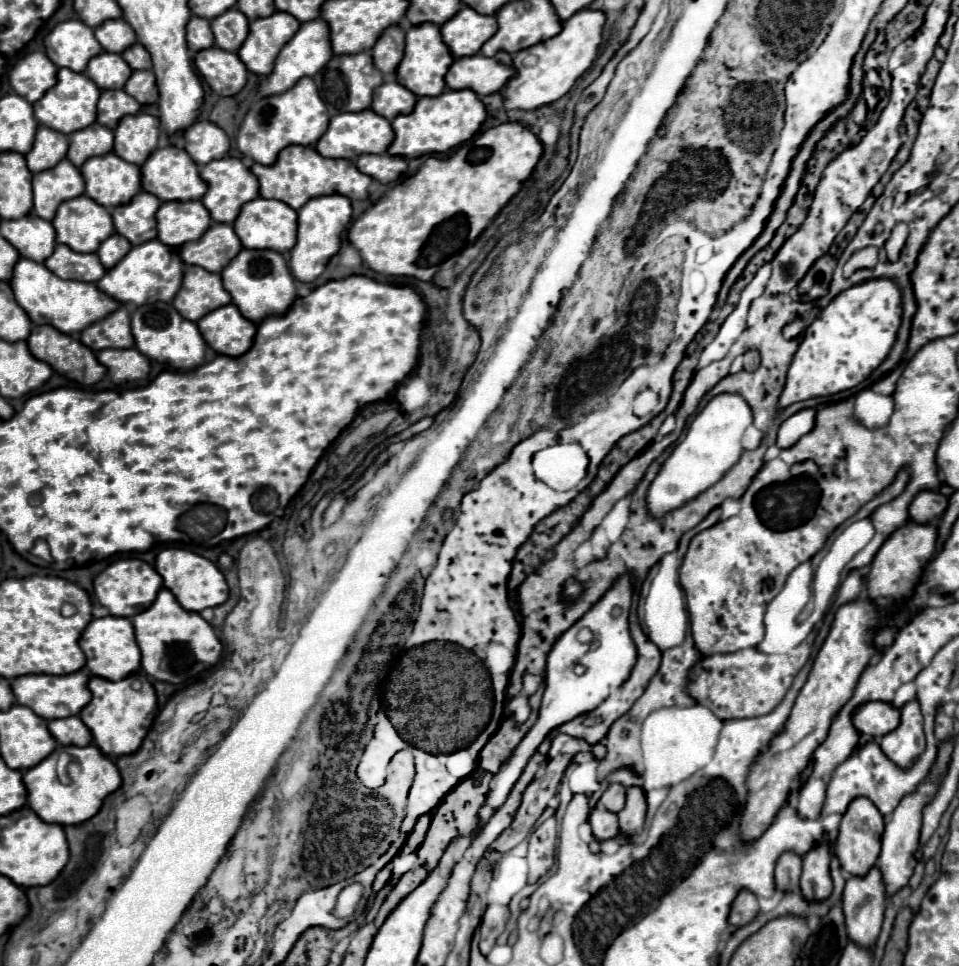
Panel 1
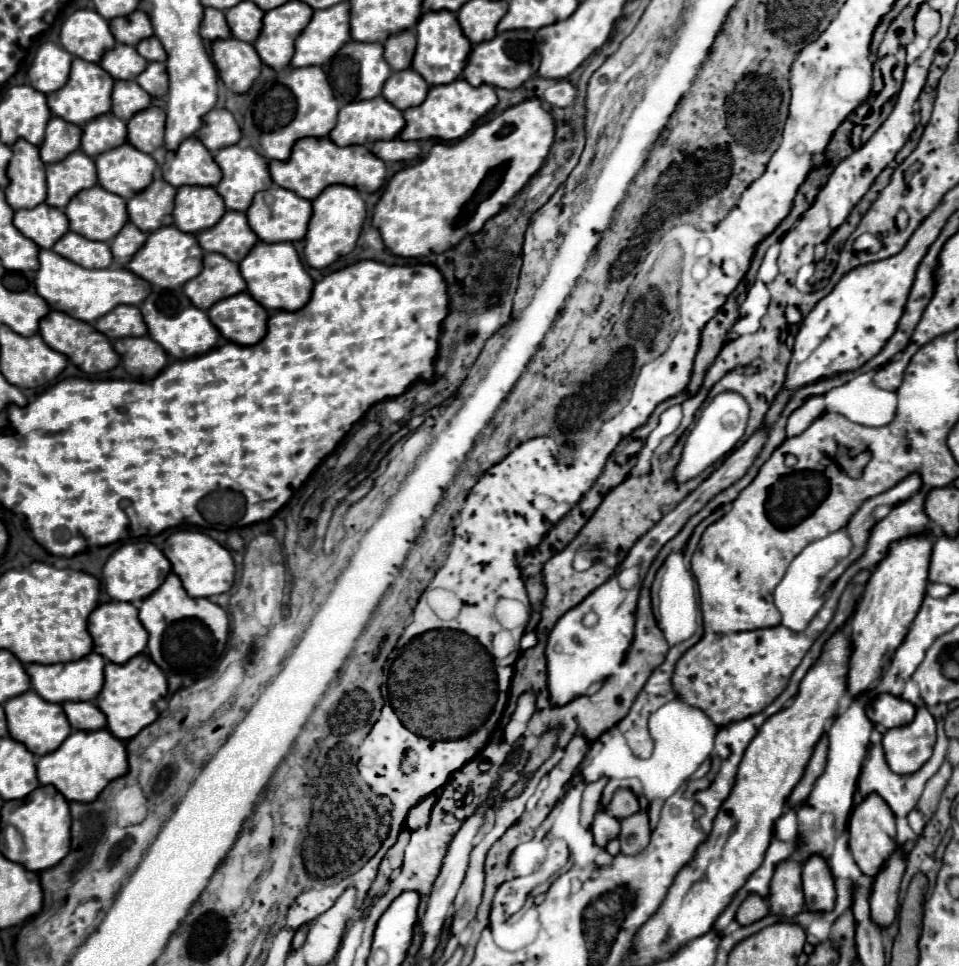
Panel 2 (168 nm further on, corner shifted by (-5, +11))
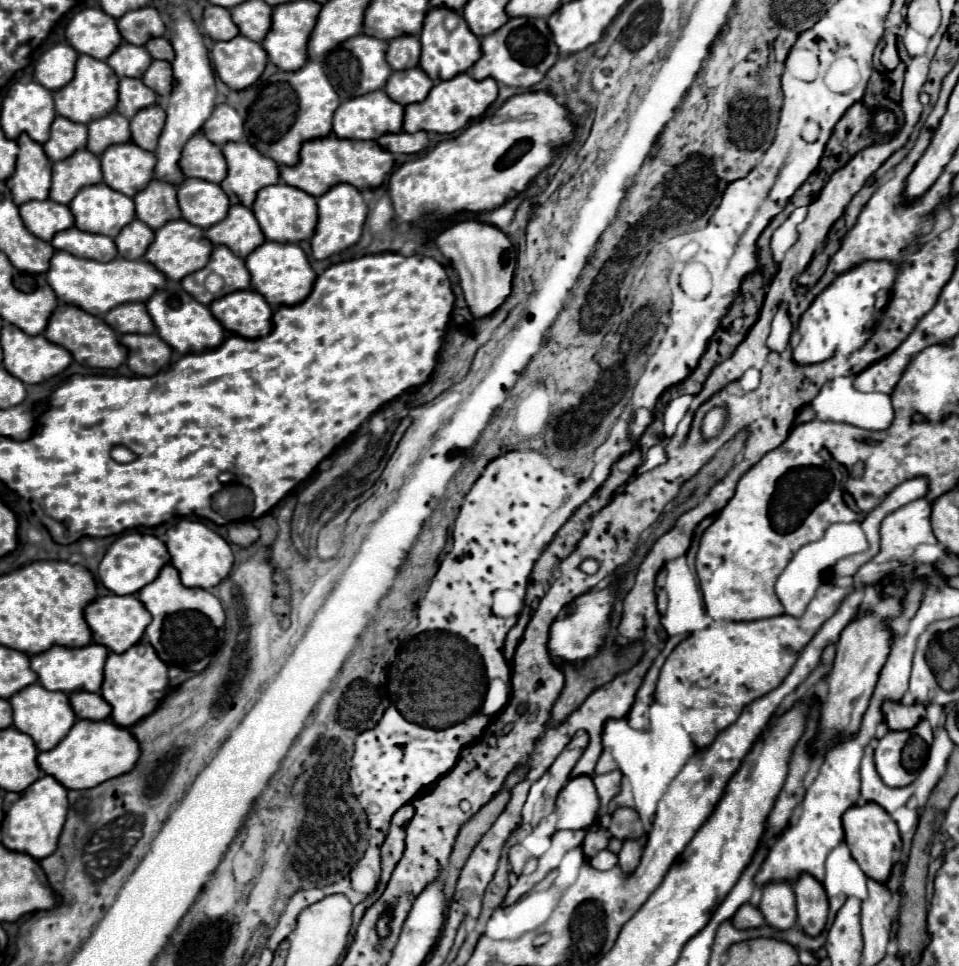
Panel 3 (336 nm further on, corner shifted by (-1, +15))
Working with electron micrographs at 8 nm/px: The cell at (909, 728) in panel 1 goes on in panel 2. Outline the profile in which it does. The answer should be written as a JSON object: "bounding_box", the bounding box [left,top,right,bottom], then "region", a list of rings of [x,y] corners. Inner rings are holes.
{"bounding_box":[883,706,936,774],"region":[[[917,706],[913,722],[883,734],[887,764],[897,774],[911,774],[931,758],[935,742],[936,720],[925,706]]]}

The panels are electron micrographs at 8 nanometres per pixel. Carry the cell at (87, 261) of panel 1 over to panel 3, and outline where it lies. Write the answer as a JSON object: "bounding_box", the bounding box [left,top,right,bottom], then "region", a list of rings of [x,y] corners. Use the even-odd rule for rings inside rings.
{"bounding_box":[51,226,117,260],"region":[[[75,226],[57,232],[51,244],[55,250],[65,250],[73,256],[87,256],[91,260],[113,260],[117,256],[117,246],[109,236],[83,232]]]}

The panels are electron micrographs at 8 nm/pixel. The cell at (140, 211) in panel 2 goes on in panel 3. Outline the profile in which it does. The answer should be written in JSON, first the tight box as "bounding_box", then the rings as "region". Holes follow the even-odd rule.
{"bounding_box":[133,180,181,230],"region":[[[151,180],[149,186],[139,192],[133,200],[137,218],[153,230],[161,228],[169,220],[181,218],[181,210],[177,204],[177,188],[161,180]]]}

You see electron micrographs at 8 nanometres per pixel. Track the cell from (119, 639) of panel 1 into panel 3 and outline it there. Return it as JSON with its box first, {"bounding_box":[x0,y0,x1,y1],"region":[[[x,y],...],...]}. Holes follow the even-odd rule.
{"bounding_box":[87,596,151,652],"region":[[[103,596],[93,600],[87,606],[87,624],[93,632],[93,642],[103,644],[105,648],[113,650],[113,652],[125,652],[127,648],[131,648],[133,644],[137,644],[147,628],[147,624],[151,622],[151,614],[147,612],[147,608],[143,606],[143,602],[135,596]]]}

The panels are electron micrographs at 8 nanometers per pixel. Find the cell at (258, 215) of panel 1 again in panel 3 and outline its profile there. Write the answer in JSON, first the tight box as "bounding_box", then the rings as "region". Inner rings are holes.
{"bounding_box":[253,184,317,242],"region":[[[273,184],[273,186],[261,188],[253,204],[253,212],[267,240],[301,242],[301,240],[309,240],[315,234],[317,200],[299,188],[293,188],[287,184]]]}

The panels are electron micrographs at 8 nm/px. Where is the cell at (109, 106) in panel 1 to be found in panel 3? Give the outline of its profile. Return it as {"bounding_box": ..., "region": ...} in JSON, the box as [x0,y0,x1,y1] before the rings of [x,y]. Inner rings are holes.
{"bounding_box":[117,78,157,118],"region":[[[121,78],[119,82],[119,104],[117,104],[117,112],[133,118],[141,108],[147,108],[151,104],[155,104],[157,94],[147,88],[139,78]]]}

